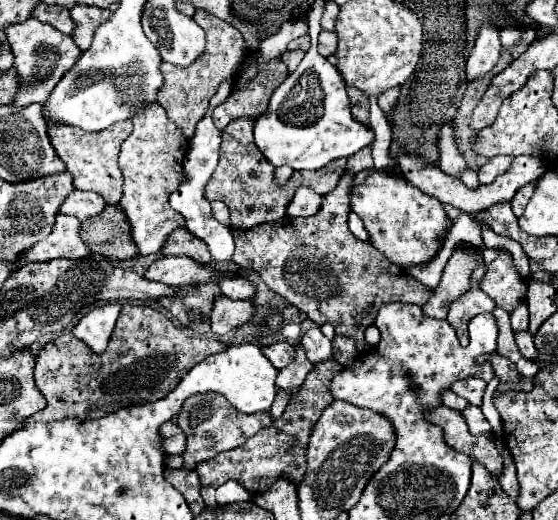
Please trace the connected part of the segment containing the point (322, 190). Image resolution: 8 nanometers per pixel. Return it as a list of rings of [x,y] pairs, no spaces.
[[[238,117],[226,125],[226,129],[222,131],[220,163],[206,185],[206,197],[210,201],[214,199],[224,201],[230,209],[232,225],[238,229],[252,229],[260,223],[272,223],[282,219],[286,215],[286,207],[292,201],[298,185],[306,185],[318,195],[330,193],[332,189],[338,187],[338,181],[346,169],[346,159],[336,159],[318,171],[294,171],[292,177],[286,181],[286,185],[278,185],[274,179],[275,167],[264,159],[264,155],[254,145],[254,137],[252,137],[254,121],[256,119],[252,117]]]

